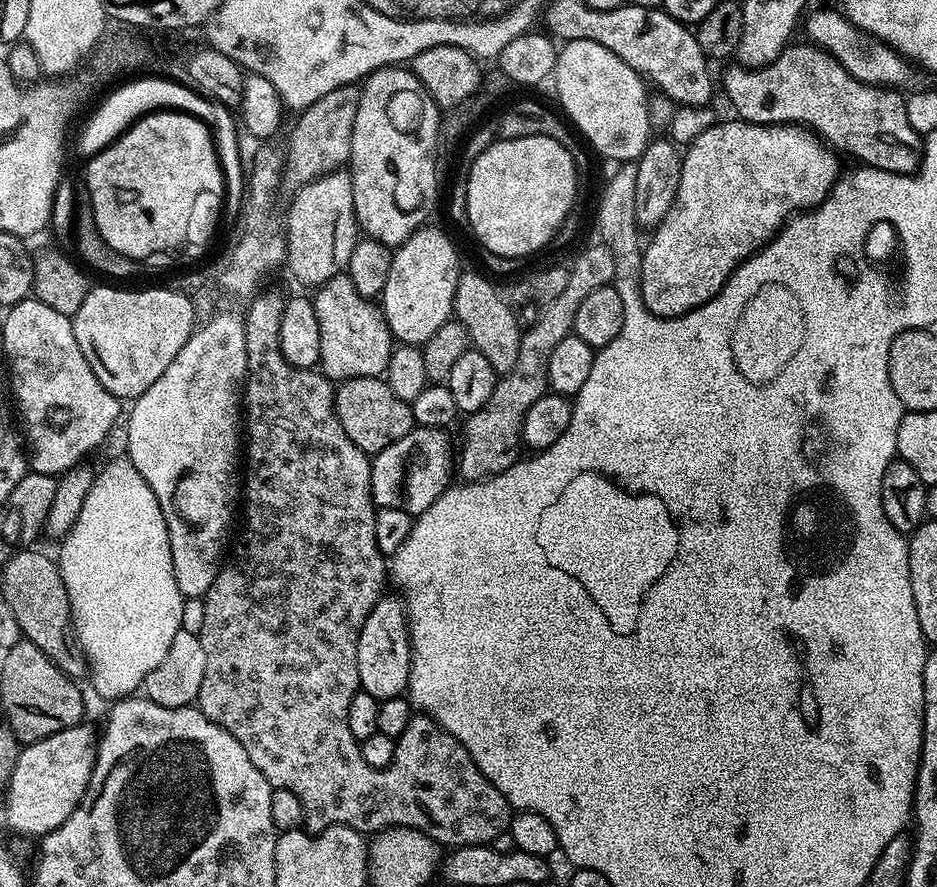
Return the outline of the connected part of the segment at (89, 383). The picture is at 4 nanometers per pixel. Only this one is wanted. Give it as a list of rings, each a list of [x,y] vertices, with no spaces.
[[[35,298],[18,301],[4,314],[4,356],[8,359],[8,372],[12,375],[16,408],[24,423],[23,435],[30,453],[31,471],[59,477],[76,467],[88,450],[98,447],[107,438],[112,423],[120,416],[121,401],[111,396],[90,370],[82,350],[78,350],[78,340],[74,338],[69,317],[58,314],[58,310]]]

